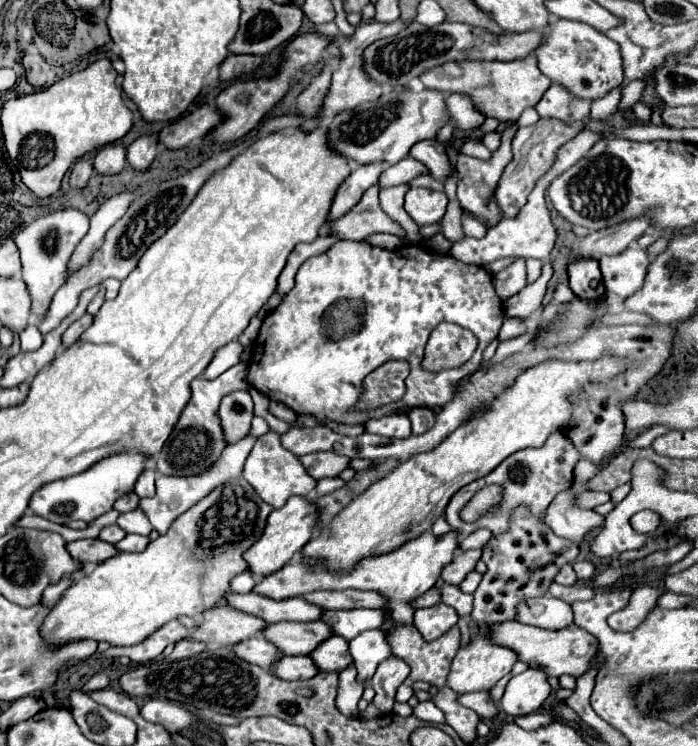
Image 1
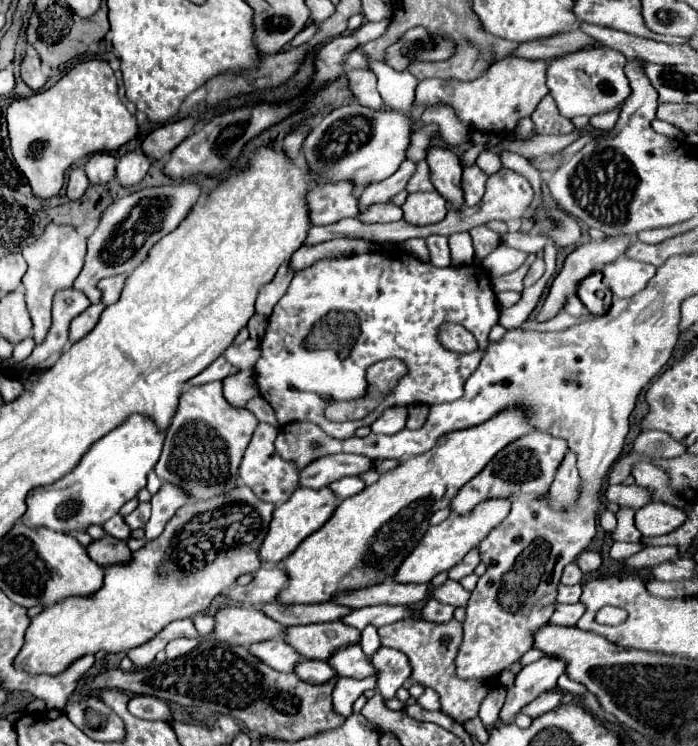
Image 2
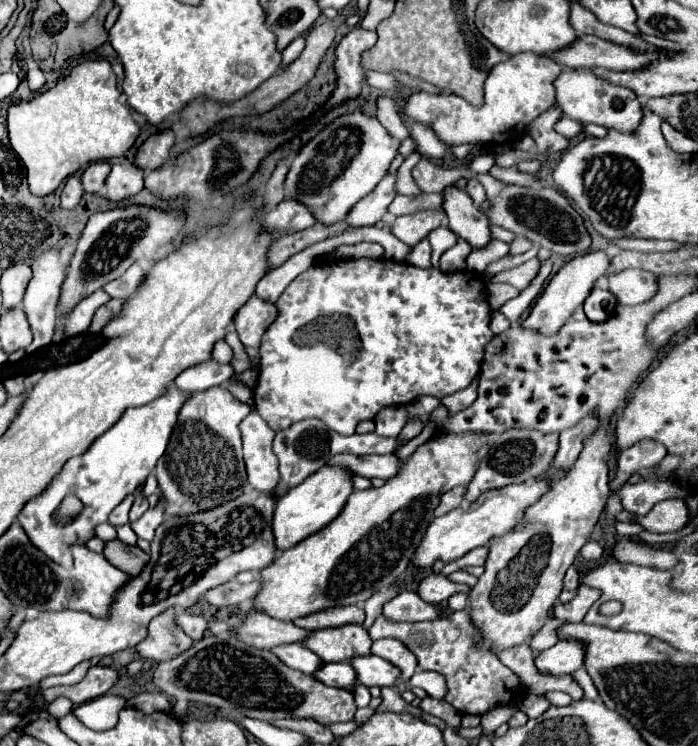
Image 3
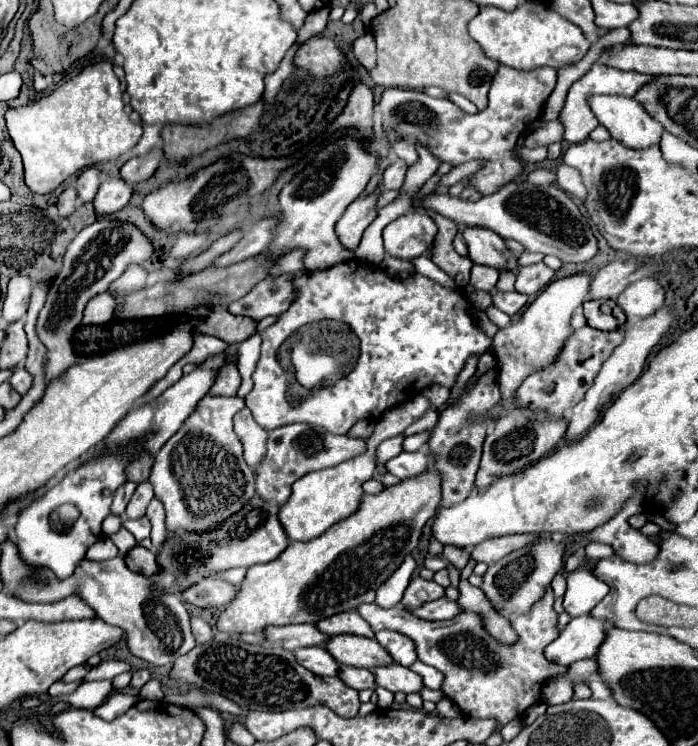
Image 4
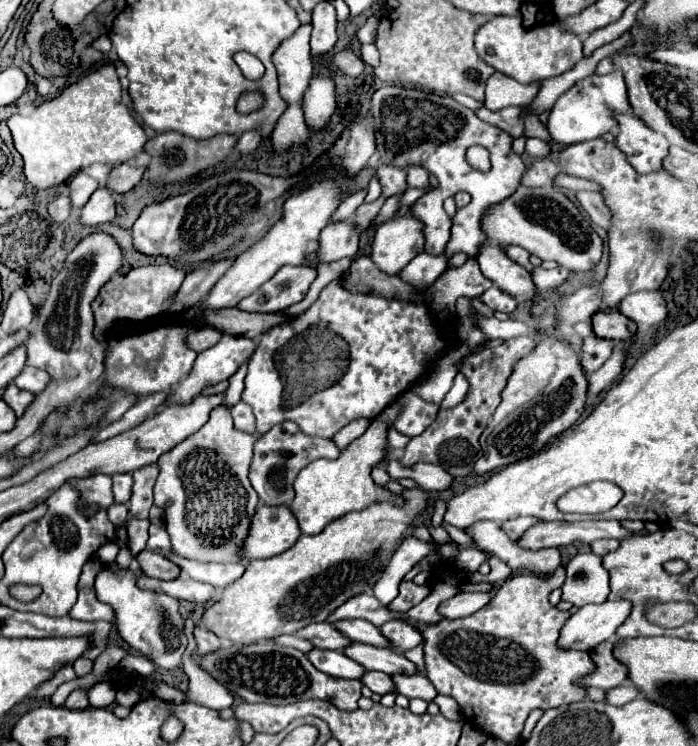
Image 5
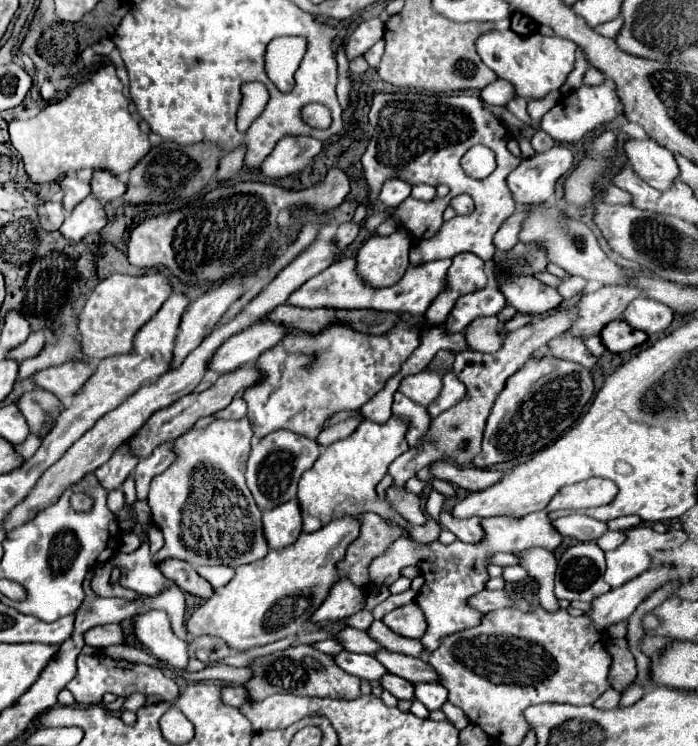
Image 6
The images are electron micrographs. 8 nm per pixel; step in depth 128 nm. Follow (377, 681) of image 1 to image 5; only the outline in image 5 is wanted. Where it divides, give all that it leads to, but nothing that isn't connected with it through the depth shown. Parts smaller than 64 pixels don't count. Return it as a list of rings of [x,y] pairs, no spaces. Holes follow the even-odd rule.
[[[402,620],[386,622],[384,626],[380,626],[380,632],[396,652],[412,650],[422,642],[420,632],[416,632],[414,626],[410,626],[408,622],[402,622]]]

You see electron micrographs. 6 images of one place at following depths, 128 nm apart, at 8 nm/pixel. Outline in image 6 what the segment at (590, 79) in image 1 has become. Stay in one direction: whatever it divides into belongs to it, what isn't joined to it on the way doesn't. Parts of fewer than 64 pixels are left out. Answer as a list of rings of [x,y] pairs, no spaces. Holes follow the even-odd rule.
[[[630,138],[624,144],[624,152],[634,172],[656,190],[670,188],[674,178],[678,176],[678,164],[674,160],[674,154],[656,144],[656,140],[652,138]]]

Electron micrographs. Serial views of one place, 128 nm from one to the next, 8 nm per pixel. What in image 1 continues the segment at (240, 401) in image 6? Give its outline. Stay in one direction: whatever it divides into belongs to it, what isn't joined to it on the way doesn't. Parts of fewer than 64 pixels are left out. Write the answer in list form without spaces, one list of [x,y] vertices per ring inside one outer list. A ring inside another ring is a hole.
[[[272,430],[256,440],[250,456],[246,458],[242,476],[272,508],[282,508],[290,496],[310,496],[316,488],[316,480],[308,476],[308,472],[302,468],[298,458],[282,446],[280,436]]]

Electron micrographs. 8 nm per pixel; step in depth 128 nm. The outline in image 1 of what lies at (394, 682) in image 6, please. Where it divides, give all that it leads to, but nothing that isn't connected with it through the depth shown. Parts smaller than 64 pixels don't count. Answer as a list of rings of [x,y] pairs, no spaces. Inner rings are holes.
[[[282,654],[276,664],[272,664],[272,674],[282,680],[308,680],[318,674],[318,668],[312,664],[308,656],[286,656]]]

